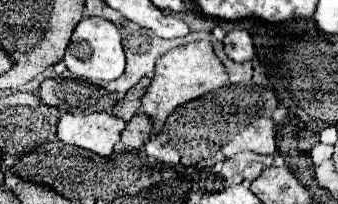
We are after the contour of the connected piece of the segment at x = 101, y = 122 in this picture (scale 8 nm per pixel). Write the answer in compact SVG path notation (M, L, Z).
M64 112L58 122L58 138L100 156L110 156L124 126L126 122L110 112L94 112L88 116Z

